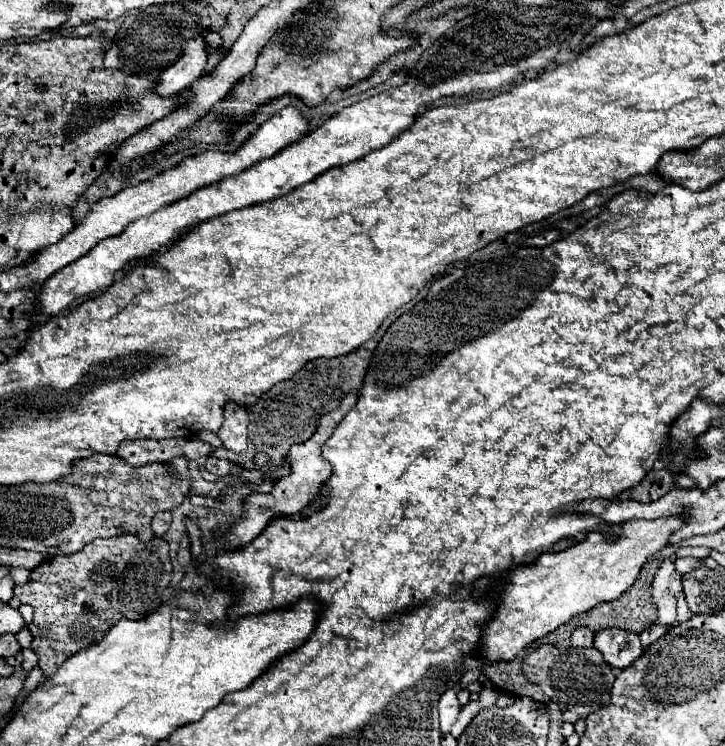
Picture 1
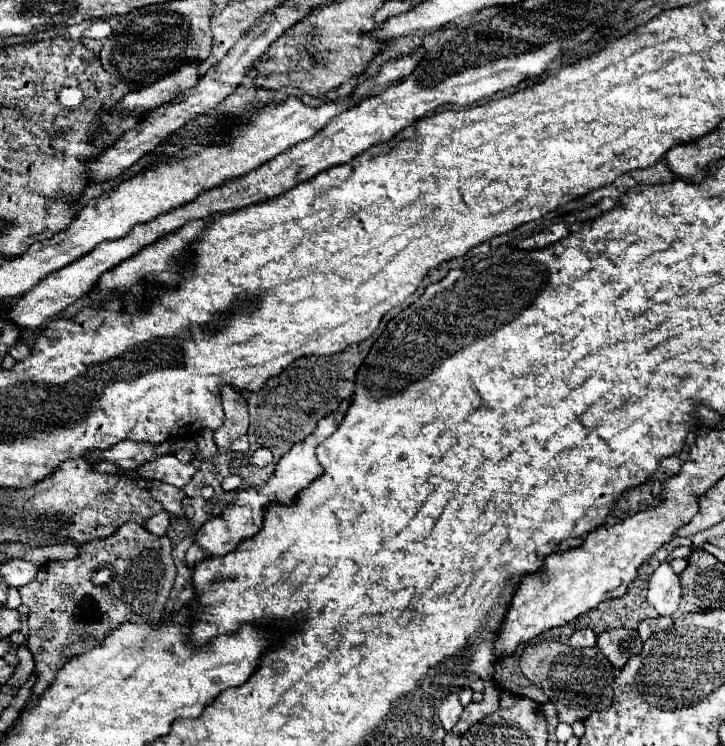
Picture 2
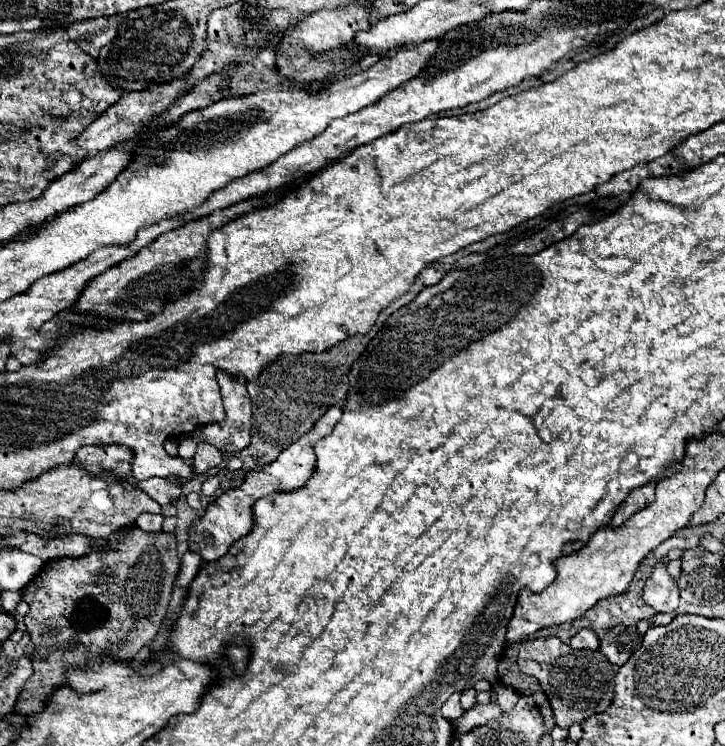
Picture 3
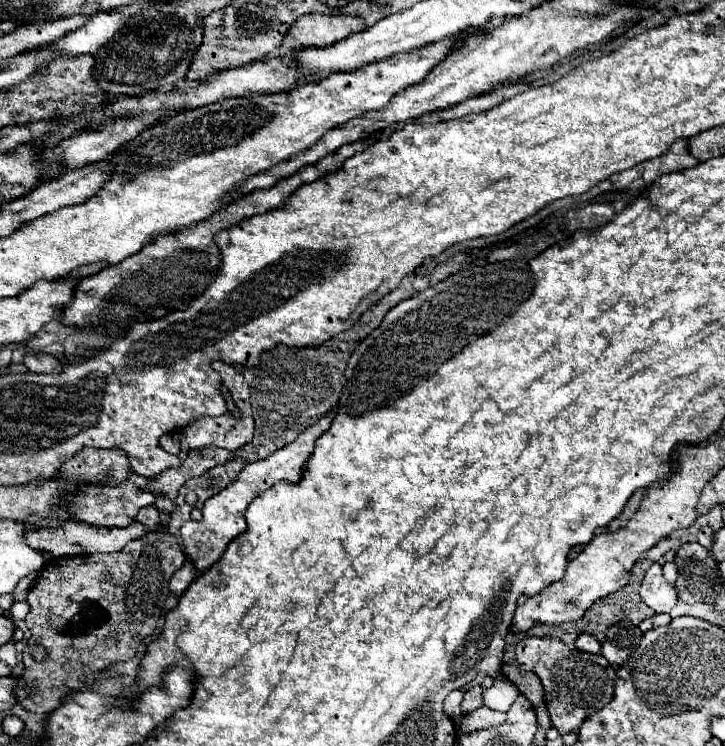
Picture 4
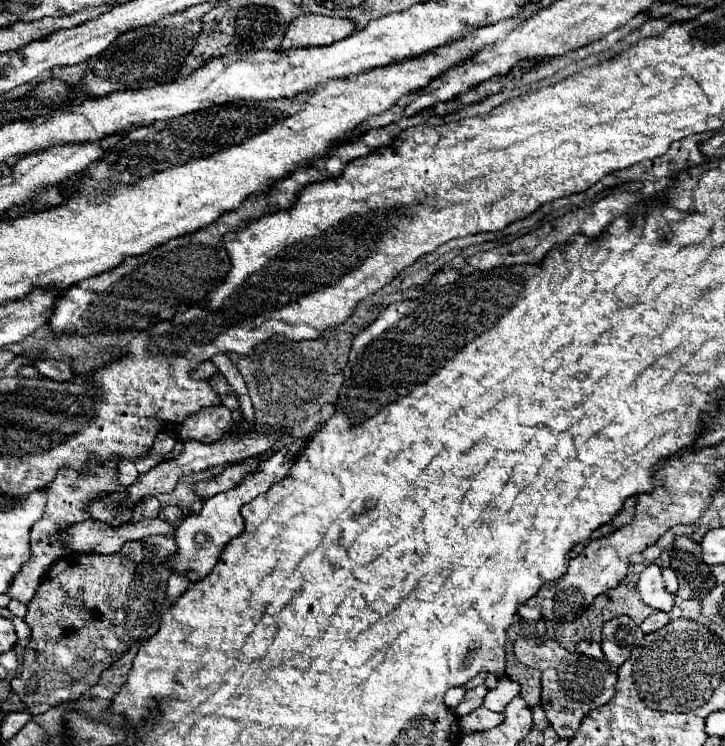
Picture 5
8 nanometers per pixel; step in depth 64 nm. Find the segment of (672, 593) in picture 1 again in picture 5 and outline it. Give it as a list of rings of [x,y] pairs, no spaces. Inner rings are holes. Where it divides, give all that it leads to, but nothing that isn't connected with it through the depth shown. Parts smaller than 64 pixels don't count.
[[[650,564],[644,574],[640,574],[640,582],[638,582],[638,592],[644,600],[644,604],[662,610],[662,612],[670,612],[674,606],[674,594],[670,594],[664,586],[664,578],[660,572],[660,566]]]

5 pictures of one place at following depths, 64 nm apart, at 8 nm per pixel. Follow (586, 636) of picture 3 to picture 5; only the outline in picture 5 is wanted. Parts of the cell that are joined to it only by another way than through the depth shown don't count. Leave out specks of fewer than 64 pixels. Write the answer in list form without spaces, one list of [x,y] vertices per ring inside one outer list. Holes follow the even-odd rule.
[[[584,638],[584,640],[578,642],[576,650],[578,650],[580,654],[588,654],[588,656],[594,656],[594,658],[598,658],[598,660],[604,660],[604,656],[602,656],[602,648],[600,648],[598,642],[590,642],[590,640]]]

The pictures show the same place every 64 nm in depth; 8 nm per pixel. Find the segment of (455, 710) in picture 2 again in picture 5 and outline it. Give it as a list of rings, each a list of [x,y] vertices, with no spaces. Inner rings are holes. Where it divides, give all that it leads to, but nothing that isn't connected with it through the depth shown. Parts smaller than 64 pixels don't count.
[[[462,686],[452,688],[452,690],[448,690],[448,692],[446,692],[446,696],[444,696],[444,704],[448,706],[448,710],[456,712],[456,706],[458,706],[458,704],[460,704],[460,700],[464,698],[464,692],[466,692],[466,688],[462,688]]]

